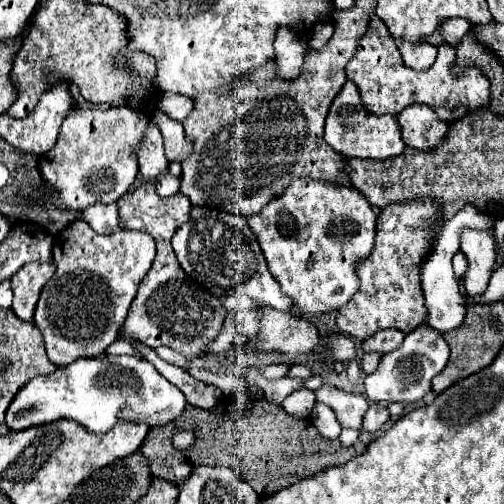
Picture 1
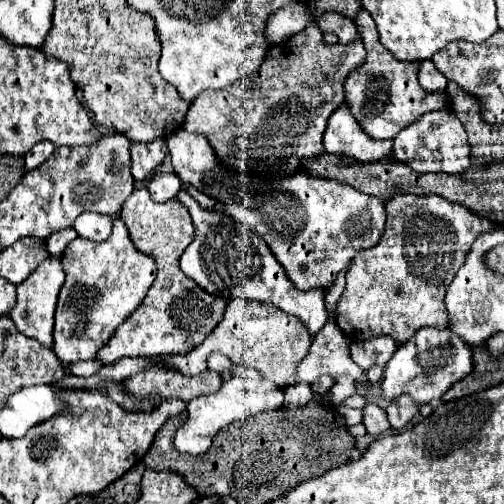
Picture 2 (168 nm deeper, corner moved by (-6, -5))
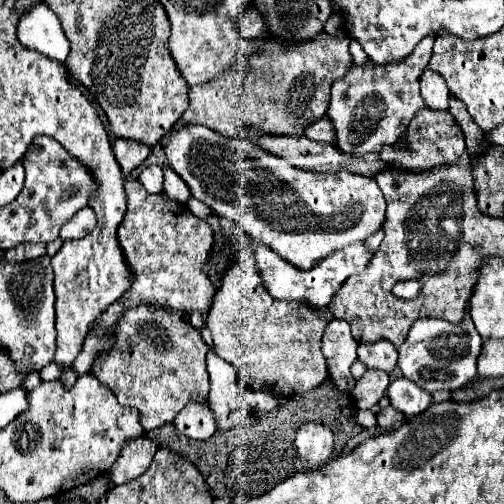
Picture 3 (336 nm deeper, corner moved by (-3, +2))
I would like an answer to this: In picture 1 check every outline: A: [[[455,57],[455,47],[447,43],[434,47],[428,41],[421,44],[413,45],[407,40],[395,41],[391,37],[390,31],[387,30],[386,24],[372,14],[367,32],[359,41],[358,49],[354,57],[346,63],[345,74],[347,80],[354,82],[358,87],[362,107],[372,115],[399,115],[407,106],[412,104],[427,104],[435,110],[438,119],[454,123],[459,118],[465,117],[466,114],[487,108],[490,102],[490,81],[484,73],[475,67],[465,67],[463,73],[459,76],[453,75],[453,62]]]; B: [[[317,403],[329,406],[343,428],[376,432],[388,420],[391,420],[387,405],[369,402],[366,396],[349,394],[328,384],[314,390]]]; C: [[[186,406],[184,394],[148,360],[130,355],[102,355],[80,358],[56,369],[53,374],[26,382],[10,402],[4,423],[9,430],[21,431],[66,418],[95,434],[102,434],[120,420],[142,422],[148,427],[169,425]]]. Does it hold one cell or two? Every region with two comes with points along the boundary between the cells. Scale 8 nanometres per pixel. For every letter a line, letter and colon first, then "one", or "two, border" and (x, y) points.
A: two, border (396, 41), (395, 46), (403, 63), (418, 71), (433, 64), (438, 49)
B: two, border (370, 402), (362, 416), (362, 428)
C: one

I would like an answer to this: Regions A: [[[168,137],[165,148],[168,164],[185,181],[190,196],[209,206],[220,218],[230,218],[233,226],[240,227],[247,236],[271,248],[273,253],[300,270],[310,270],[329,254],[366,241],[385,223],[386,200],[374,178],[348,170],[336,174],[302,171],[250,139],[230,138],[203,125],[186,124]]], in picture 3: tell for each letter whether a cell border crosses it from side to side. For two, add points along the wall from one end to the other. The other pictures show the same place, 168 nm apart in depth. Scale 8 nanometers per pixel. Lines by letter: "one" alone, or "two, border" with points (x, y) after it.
A: one

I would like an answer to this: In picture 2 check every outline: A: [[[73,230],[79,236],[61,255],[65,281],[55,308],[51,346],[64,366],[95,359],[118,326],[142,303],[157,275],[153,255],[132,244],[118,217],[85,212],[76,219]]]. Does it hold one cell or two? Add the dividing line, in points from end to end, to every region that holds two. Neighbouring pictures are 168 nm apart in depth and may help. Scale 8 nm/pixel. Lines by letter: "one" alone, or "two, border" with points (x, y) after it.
A: two, border (114, 217), (111, 232), (104, 240), (97, 241), (78, 236)

